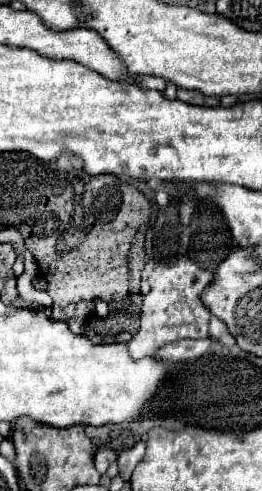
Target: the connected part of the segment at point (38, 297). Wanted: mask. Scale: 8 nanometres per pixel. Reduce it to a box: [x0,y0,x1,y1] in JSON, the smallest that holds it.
[18,251,52,307]

